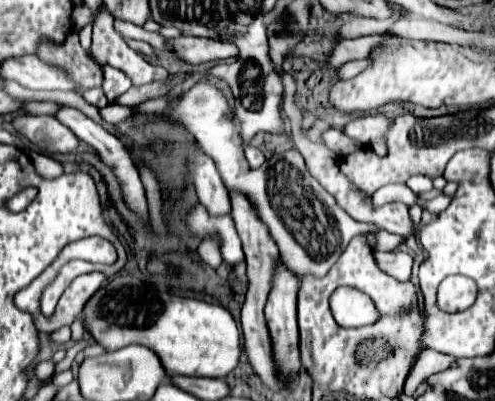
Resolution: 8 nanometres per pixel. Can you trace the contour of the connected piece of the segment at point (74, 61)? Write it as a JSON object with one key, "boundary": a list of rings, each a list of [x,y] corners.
{"boundary":[[[71,32],[65,46],[39,46],[37,56],[45,62],[59,62],[59,66],[67,66],[67,70],[71,70],[71,78],[75,78],[83,90],[101,86],[103,82],[103,66],[81,48],[75,32]]]}

